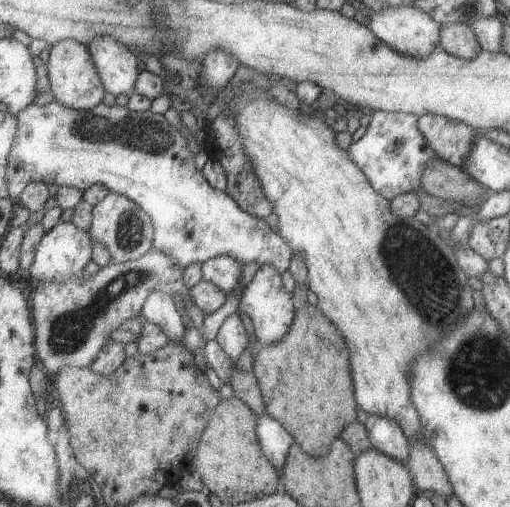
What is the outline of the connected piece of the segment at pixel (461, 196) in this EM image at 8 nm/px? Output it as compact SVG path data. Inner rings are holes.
M439 159L425 165L419 177L419 188L437 199L457 201L466 207L479 205L488 194L487 188L466 171Z

